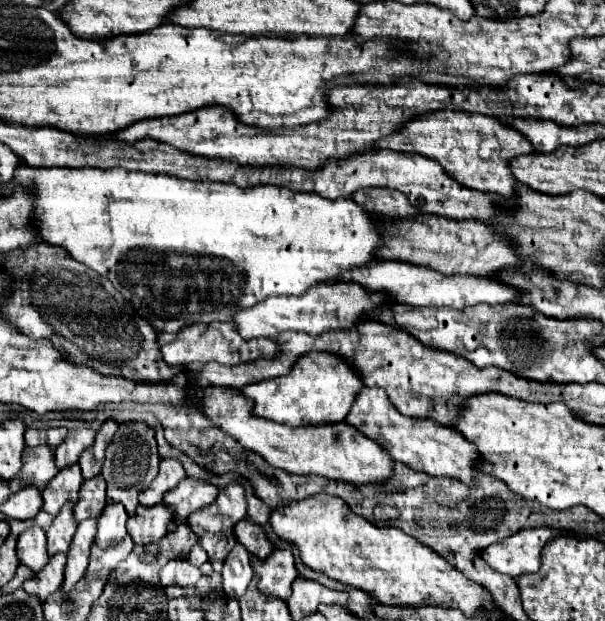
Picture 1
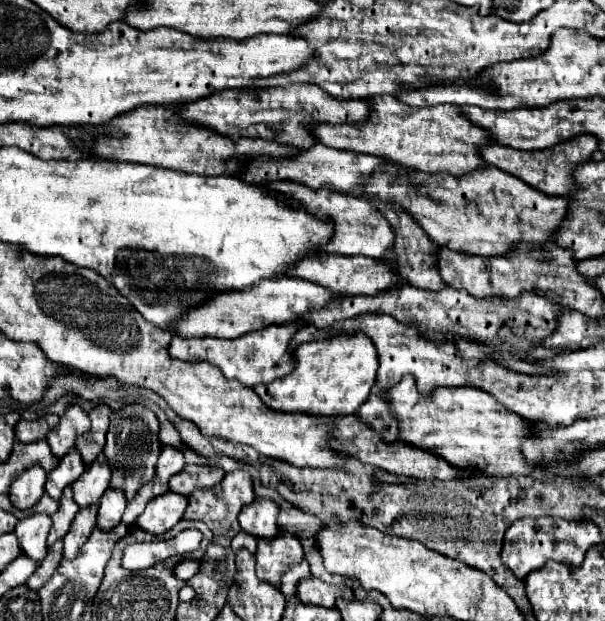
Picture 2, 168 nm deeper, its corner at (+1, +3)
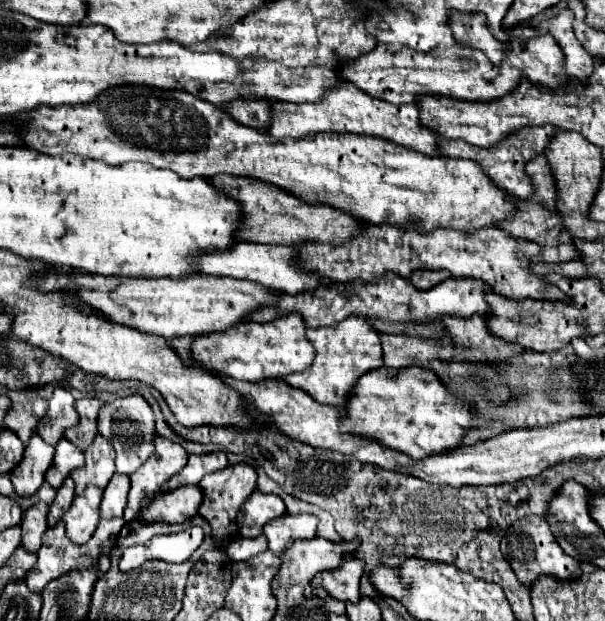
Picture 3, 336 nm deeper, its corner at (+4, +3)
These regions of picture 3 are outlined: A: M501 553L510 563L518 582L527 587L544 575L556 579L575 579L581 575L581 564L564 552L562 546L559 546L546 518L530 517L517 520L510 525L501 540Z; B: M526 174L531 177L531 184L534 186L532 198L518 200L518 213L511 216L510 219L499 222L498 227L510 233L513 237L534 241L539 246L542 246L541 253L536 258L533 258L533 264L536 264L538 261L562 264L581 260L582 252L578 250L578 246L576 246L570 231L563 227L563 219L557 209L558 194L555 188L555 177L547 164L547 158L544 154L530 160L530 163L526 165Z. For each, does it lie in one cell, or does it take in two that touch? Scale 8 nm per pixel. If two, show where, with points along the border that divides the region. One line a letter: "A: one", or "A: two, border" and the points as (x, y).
A: one
B: one

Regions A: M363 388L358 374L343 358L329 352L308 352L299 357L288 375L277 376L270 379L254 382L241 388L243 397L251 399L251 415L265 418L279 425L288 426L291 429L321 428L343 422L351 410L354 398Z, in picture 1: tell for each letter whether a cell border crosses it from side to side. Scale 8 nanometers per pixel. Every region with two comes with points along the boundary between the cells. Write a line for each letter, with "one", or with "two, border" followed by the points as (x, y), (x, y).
A: one

